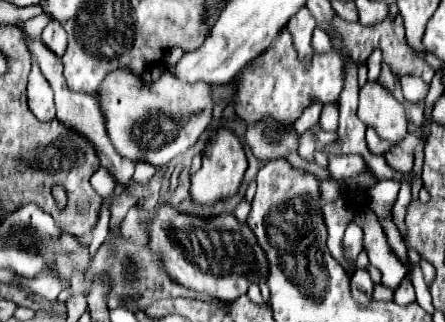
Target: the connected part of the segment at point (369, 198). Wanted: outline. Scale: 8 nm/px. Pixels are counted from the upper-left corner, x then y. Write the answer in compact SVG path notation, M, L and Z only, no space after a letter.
M378 181L374 187L370 187L370 191L366 191L366 205L380 219L380 225L388 233L388 241L390 241L392 249L406 265L408 269L406 277L410 279L412 269L408 260L406 243L400 237L400 231L398 231L398 227L392 221L392 203L398 197L398 189L400 189L400 185L396 181Z

